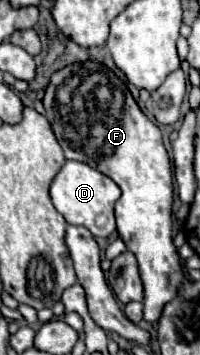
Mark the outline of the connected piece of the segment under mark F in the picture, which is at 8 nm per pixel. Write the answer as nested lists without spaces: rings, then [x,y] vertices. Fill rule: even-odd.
[[[96,61],[76,63],[76,65],[68,65],[56,71],[52,75],[50,85],[46,87],[42,101],[46,107],[46,117],[52,123],[52,129],[56,133],[58,143],[64,149],[66,159],[82,161],[98,169],[122,189],[122,197],[116,201],[116,207],[114,207],[118,233],[122,241],[126,243],[126,247],[136,255],[138,265],[140,265],[140,275],[144,283],[144,319],[148,323],[156,323],[162,307],[176,297],[178,285],[184,281],[180,255],[176,253],[176,247],[172,243],[172,195],[174,195],[172,167],[170,167],[170,159],[164,149],[164,143],[162,143],[160,129],[140,111],[140,107],[132,99],[124,81],[118,79],[110,69],[106,69],[102,63],[96,63]],[[68,87],[90,87],[90,91],[84,93],[84,101],[86,101],[84,107],[68,109]]]

